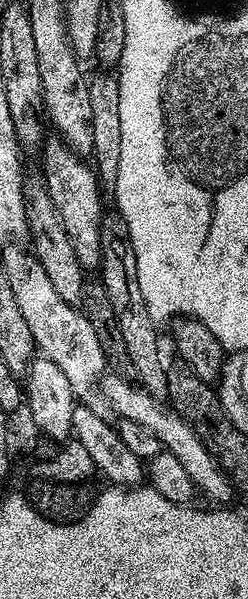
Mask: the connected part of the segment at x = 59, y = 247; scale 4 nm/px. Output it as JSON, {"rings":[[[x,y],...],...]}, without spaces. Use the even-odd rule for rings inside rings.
{"rings":[[[28,176],[23,183],[25,195],[25,215],[27,216],[27,233],[31,237],[30,252],[41,263],[45,275],[49,275],[49,283],[65,303],[78,306],[84,300],[85,271],[77,259],[77,251],[73,251],[73,243],[61,224],[61,215],[57,215],[57,207],[53,207],[53,199],[49,199],[47,182],[42,176]]]}

